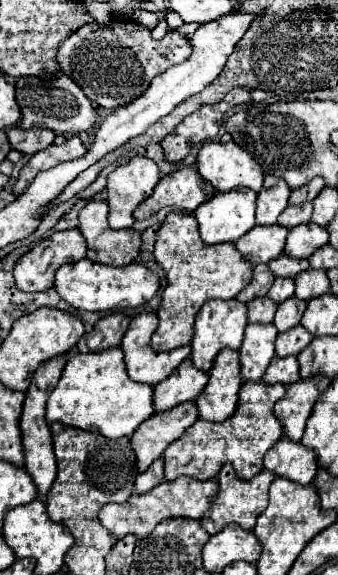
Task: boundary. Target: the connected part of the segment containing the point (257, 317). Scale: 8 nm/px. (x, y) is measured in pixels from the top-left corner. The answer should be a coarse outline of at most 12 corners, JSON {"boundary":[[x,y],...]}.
{"boundary":[[266,295],[248,303],[250,323],[272,323],[276,303]]}

